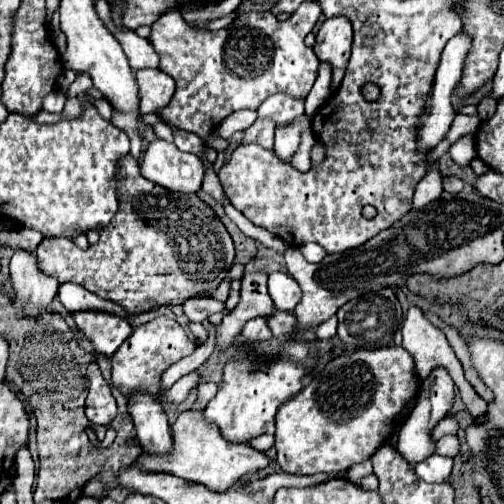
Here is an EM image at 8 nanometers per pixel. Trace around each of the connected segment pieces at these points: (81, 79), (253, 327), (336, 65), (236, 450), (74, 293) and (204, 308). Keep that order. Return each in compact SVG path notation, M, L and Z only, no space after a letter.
M80 73L80 75L76 77L76 81L68 87L68 97L76 97L76 95L88 91L90 87L92 87L92 79L90 79L86 73Z
M256 317L256 319L248 321L242 327L242 333L240 333L238 341L242 345L246 345L246 343L254 343L254 341L264 341L264 339L270 339L270 337L272 337L272 333L266 327L266 319L264 317Z
M344 17L326 19L316 35L314 53L320 61L328 61L332 65L332 89L338 89L352 47L352 23Z
M180 413L178 421L172 425L172 435L174 435L174 453L164 455L164 457L154 457L154 455L142 455L138 461L142 463L144 471L160 471L160 473L174 473L176 477L190 479L194 483L200 483L208 487L210 491L222 493L234 487L240 477L248 473L256 473L260 469L270 467L272 457L256 451L248 443L228 443L226 439L220 437L218 429L208 425L202 413Z
M64 283L58 289L58 299L60 303L66 307L68 313L76 313L76 311L104 311L104 313L112 313L124 319L132 319L134 315L128 315L128 311L124 311L120 305L112 305L110 301L102 301L98 295L92 295L88 289L76 285L76 283Z
M188 299L188 303L184 303L184 313L192 323L202 323L222 311L224 311L224 303L216 299Z

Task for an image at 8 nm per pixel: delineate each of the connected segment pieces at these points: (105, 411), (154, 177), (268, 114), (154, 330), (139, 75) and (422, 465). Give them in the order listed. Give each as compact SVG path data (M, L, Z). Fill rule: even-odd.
M96 361L88 365L86 417L96 425L108 425L116 417L116 399L112 397L108 383L100 375Z
M156 139L144 151L140 173L172 193L192 195L202 187L206 165L198 155L184 153L174 143Z
M286 93L270 95L260 107L258 107L258 119L272 119L276 127L286 127L294 119L300 119L304 115L304 101L292 99Z
M156 317L132 331L132 335L126 339L124 345L118 347L118 351L110 357L112 361L112 383L120 389L122 395L132 395L136 391L146 391L150 395L160 393L160 375L164 369L168 369L178 359L190 355L198 347L196 341L190 341L174 319L168 317Z
M140 69L136 71L136 81L140 87L140 111L142 113L156 113L170 103L174 95L174 79L170 75L162 75L160 69Z
M430 455L428 459L414 463L412 469L416 469L416 475L428 483L442 483L450 477L452 471L452 459L442 455Z

